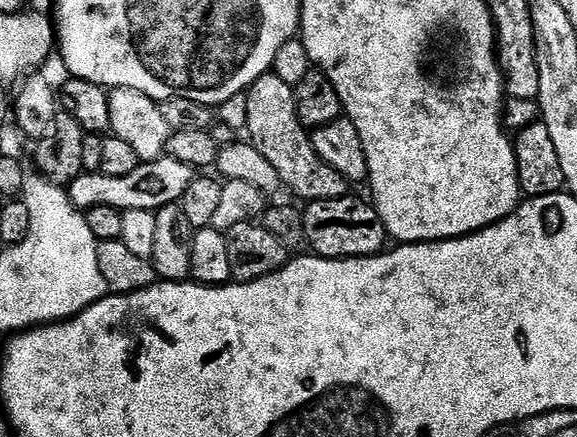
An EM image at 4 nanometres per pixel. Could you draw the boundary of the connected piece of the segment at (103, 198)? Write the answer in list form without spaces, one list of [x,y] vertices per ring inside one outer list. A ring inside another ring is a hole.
[[[163,155],[157,160],[146,160],[131,174],[123,174],[123,178],[111,178],[100,174],[83,174],[68,185],[67,191],[71,202],[77,208],[88,210],[95,207],[118,208],[121,212],[127,210],[151,210],[168,204],[176,204],[181,195],[191,186],[195,178],[195,169],[183,166],[183,162],[175,162],[175,158]]]

